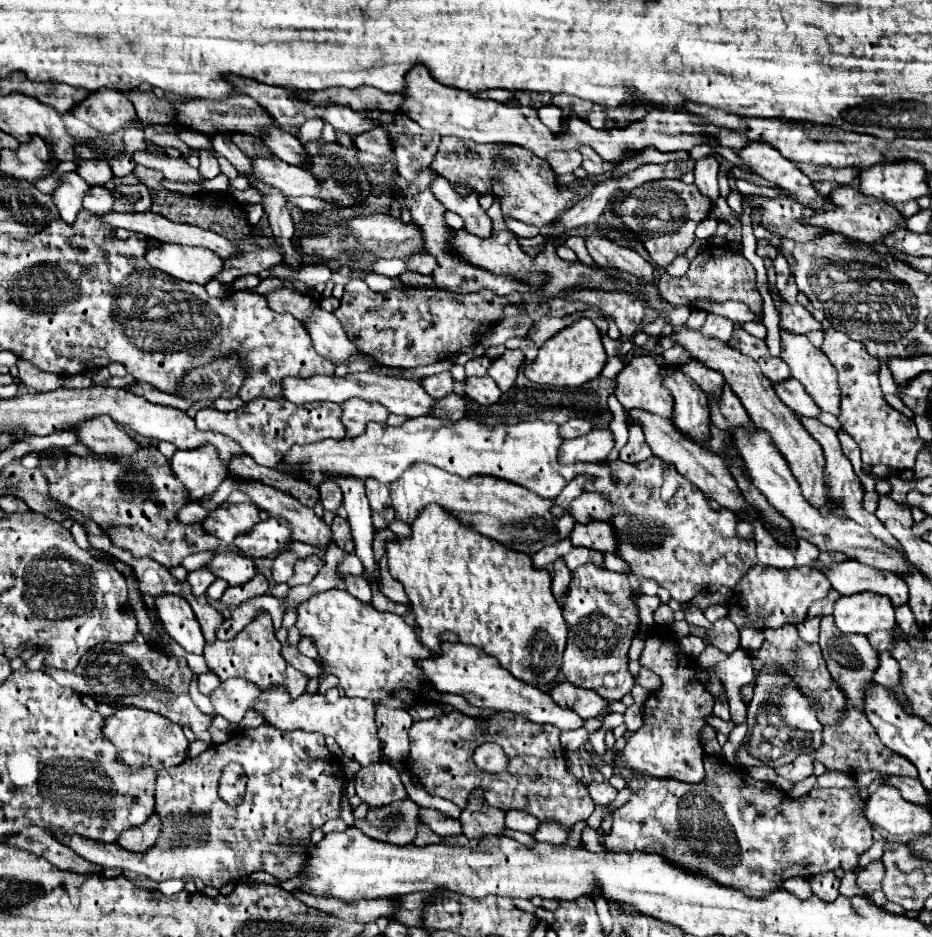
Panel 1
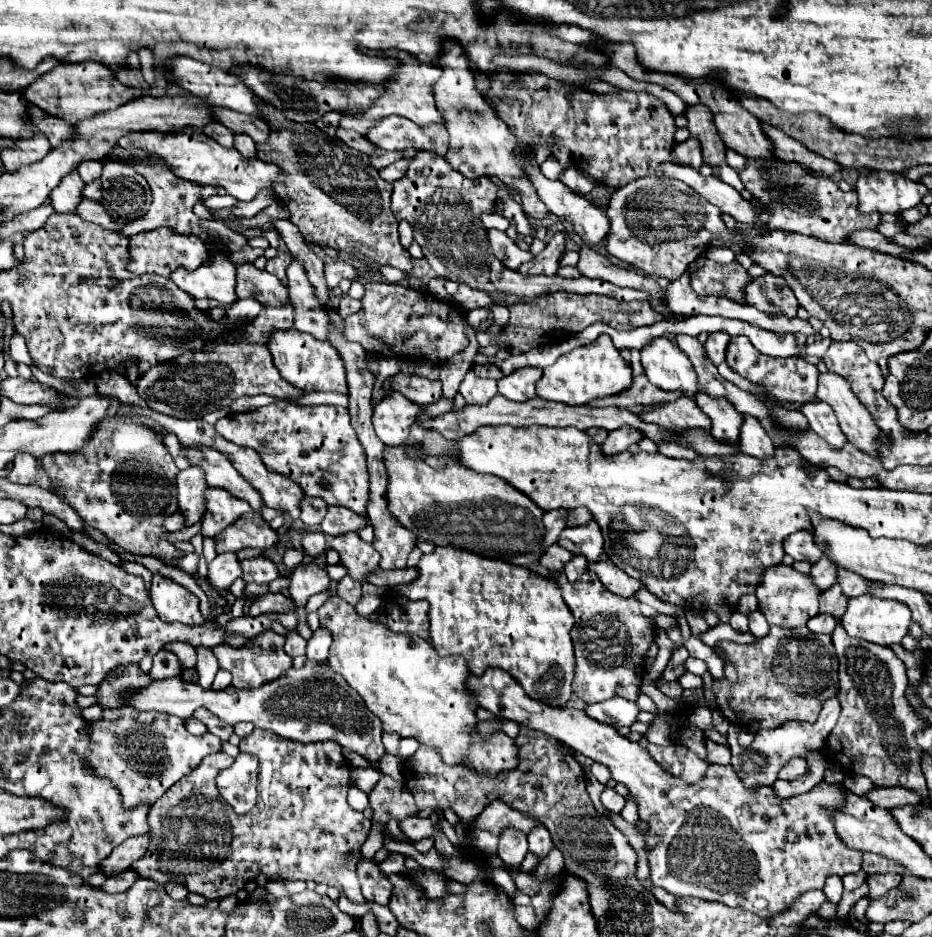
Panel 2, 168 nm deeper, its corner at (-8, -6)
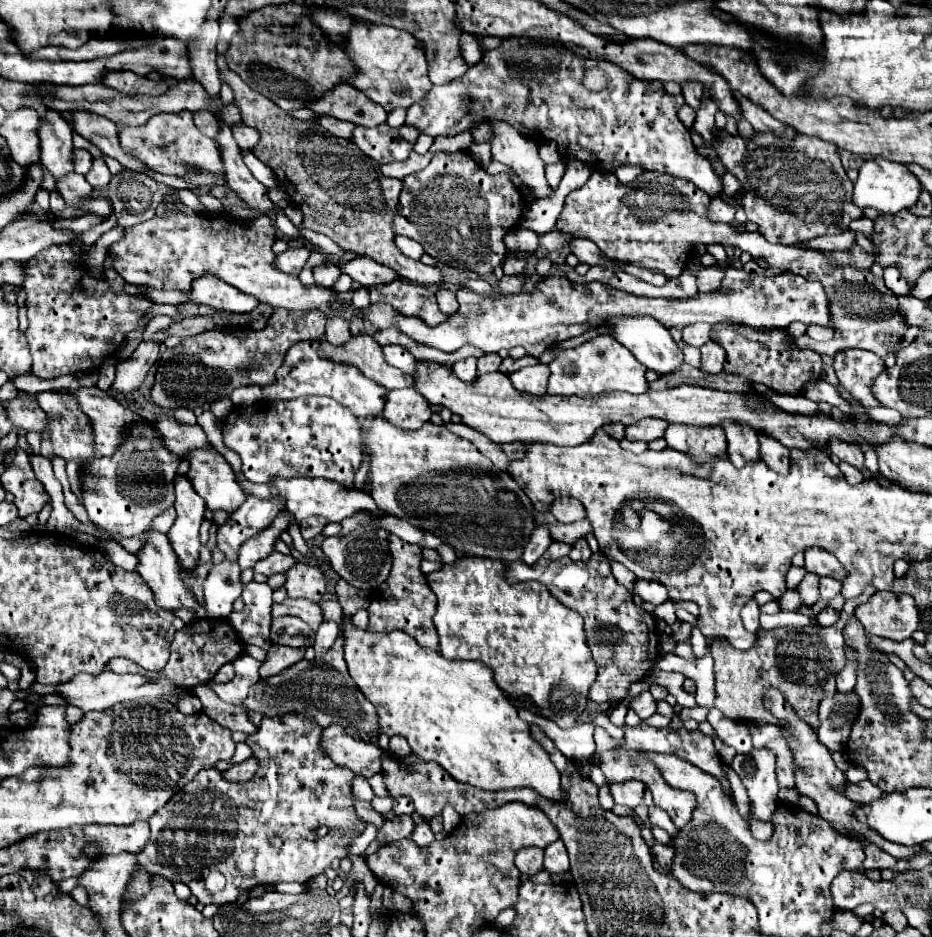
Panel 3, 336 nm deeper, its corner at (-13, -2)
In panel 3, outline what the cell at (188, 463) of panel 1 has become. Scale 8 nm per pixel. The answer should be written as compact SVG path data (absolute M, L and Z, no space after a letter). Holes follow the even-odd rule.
M186 475L176 477L176 503L174 503L178 517L168 531L170 545L174 553L180 559L182 569L196 569L198 563L198 551L200 551L200 539L198 539L198 529L200 523L204 521L204 511L206 505L194 493L194 487L190 485L190 479Z

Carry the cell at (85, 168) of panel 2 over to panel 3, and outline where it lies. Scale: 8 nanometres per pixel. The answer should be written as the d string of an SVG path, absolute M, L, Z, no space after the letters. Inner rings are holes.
M76 149L74 153L74 171L80 175L86 175L92 167L92 155L86 149Z

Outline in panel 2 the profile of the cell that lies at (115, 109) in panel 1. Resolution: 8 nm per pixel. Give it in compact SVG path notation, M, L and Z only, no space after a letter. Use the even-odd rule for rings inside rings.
M189 129L189 131L181 131L181 133L155 133L155 131L131 133L131 135L125 135L119 139L119 147L127 149L127 151L135 151L135 149L151 151L177 177L181 177L185 181L193 181L197 185L221 187L227 191L227 195L231 195L239 201L255 199L255 195L261 189L271 187L281 173L277 169L277 165L269 165L259 159L241 157L241 153L237 153L237 149L225 149L225 147L217 145L217 141L209 139L201 129Z

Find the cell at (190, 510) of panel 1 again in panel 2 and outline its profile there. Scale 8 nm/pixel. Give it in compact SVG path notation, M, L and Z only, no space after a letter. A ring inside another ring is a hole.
M179 511L165 519L165 531L179 531L179 529L183 529L183 525L185 525L185 519Z

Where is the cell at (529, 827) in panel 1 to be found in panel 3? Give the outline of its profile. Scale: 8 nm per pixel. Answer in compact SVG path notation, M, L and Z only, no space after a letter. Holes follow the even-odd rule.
M560 839L544 849L544 869L550 873L564 873L570 869L568 853Z

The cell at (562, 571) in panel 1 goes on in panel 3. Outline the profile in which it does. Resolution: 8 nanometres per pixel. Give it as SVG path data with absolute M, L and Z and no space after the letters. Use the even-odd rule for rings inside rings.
M578 541L578 545L572 547L572 555L570 555L570 557L572 557L574 561L588 561L590 555L592 555L592 551L590 551L588 543L586 543L586 541Z

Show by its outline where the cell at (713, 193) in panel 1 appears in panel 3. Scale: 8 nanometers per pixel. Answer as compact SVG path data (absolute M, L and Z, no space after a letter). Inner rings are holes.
M682 85L682 95L684 95L684 101L686 105L690 105L694 111L700 109L700 103L702 103L702 97L704 97L704 87L702 85Z

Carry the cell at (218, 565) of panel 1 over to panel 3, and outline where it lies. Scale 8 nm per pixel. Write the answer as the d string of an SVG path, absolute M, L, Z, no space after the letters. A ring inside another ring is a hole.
M272 551L268 557L264 557L262 561L258 561L254 565L254 571L270 577L274 573L286 573L294 563L296 563L296 559L292 555L282 555L278 551Z

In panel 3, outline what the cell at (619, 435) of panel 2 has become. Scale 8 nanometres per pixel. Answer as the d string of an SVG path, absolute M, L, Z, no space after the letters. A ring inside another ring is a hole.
M646 419L646 421L638 421L634 425L628 425L624 429L624 439L628 441L654 441L658 437L664 437L664 431L666 431L666 425L668 421L662 421L662 419Z

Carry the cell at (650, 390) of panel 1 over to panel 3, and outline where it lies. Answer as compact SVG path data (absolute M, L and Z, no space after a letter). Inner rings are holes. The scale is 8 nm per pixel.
M670 423L664 439L668 447L688 453L696 463L706 463L710 457L726 457L726 437L720 427Z

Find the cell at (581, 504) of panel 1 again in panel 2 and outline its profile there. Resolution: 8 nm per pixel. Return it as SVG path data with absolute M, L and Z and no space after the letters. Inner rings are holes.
M575 507L575 509L571 509L569 511L569 515L567 515L567 525L571 525L571 527L575 527L575 525L585 525L587 521L591 521L593 517L591 517L591 513L585 509L585 507Z

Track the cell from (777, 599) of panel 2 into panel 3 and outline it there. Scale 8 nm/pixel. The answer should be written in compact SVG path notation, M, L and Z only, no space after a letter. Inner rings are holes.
M786 589L786 593L778 599L778 605L780 605L780 611L798 611L804 607L796 589Z

